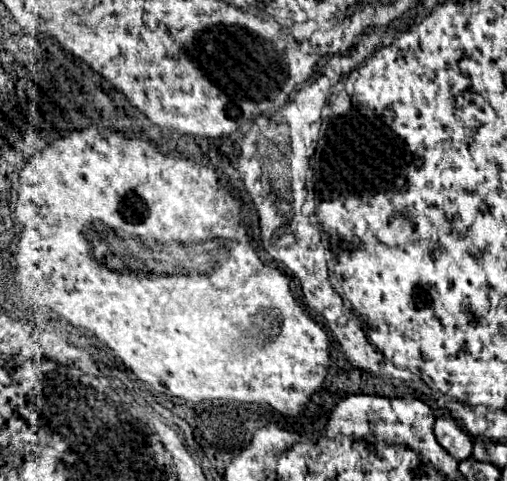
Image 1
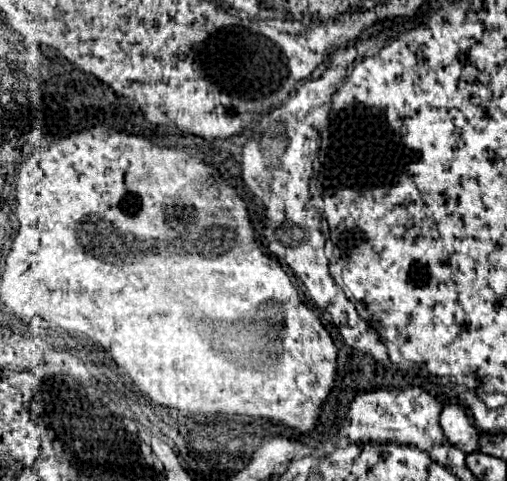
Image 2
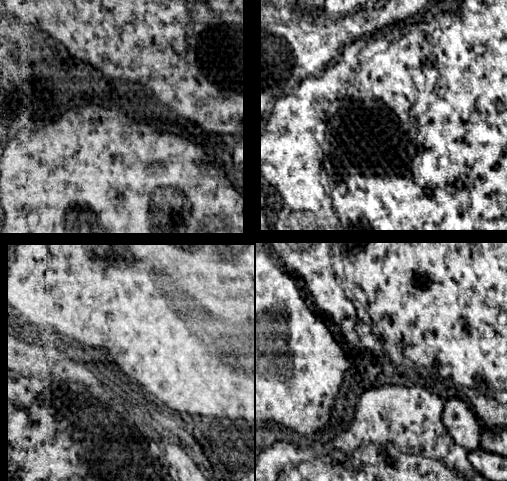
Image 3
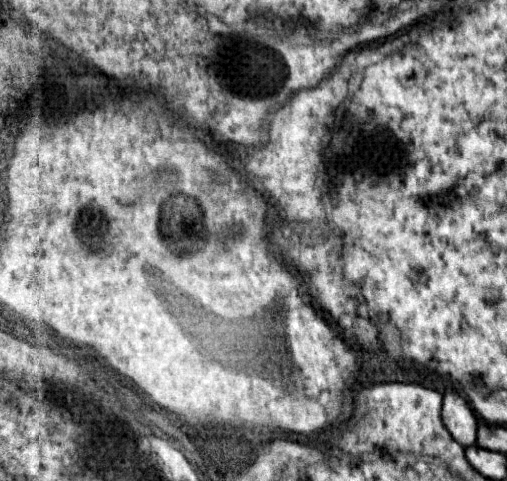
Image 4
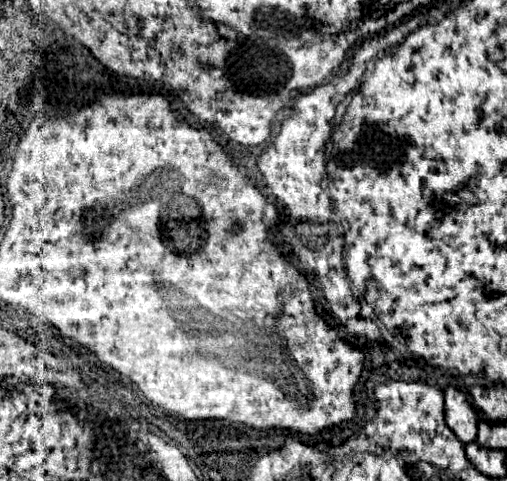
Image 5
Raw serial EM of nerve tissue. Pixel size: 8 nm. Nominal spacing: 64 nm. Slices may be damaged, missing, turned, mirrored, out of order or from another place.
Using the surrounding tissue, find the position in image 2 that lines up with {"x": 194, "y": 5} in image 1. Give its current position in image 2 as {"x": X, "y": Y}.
{"x": 198, "y": 12}

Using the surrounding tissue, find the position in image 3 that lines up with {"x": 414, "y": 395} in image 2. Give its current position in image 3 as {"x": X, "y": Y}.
{"x": 415, "y": 395}

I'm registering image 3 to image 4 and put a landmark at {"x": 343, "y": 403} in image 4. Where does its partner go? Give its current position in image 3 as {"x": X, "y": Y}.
{"x": 345, "y": 405}

